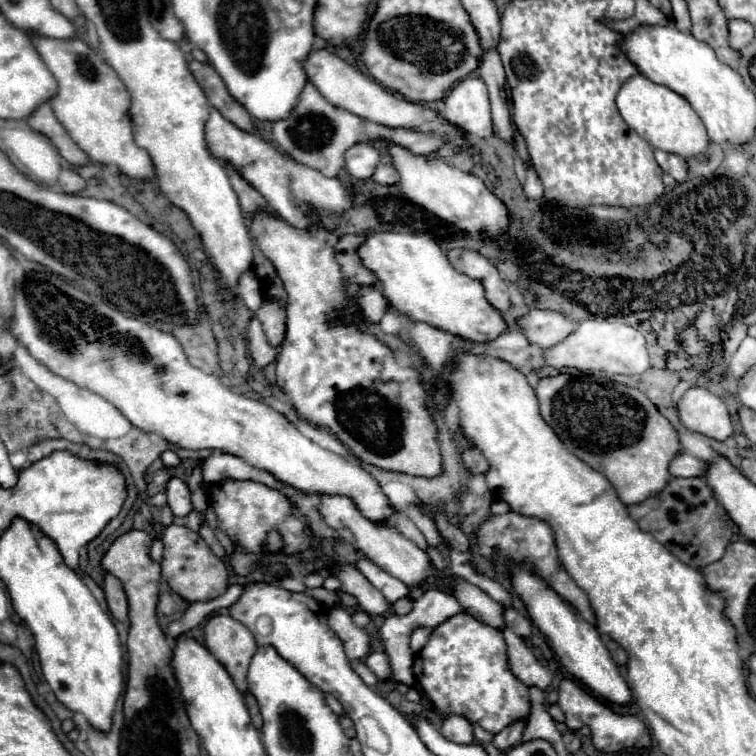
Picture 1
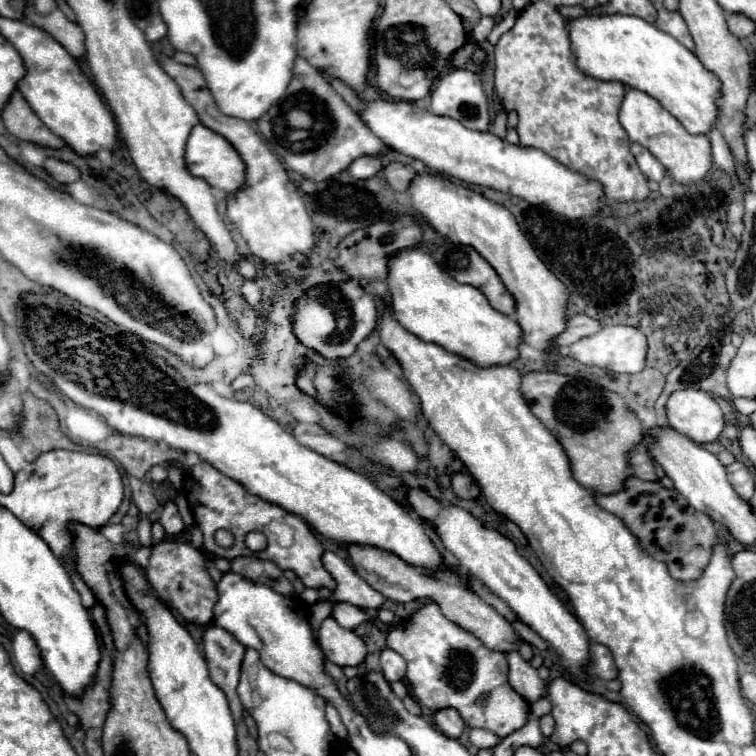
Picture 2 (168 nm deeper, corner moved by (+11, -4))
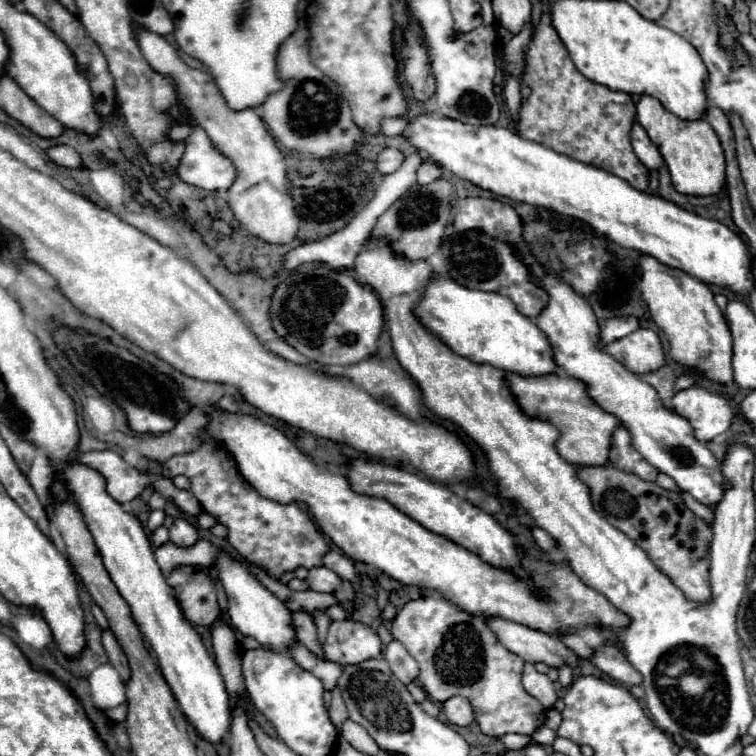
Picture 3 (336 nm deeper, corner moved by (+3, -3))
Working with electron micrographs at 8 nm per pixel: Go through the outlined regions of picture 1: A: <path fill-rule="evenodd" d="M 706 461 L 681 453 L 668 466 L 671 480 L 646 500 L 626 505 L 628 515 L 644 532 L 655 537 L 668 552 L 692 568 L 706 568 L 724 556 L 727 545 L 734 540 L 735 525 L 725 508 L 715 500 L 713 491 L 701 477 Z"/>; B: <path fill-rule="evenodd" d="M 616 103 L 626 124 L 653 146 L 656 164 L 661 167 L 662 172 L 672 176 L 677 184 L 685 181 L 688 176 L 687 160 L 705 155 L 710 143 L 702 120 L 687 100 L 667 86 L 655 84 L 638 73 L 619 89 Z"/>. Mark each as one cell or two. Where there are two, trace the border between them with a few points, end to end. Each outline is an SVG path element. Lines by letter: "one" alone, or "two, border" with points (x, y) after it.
A: two, border (672, 477), (695, 475), (700, 477)
B: two, border (654, 149), (669, 151), (680, 155), (686, 160)

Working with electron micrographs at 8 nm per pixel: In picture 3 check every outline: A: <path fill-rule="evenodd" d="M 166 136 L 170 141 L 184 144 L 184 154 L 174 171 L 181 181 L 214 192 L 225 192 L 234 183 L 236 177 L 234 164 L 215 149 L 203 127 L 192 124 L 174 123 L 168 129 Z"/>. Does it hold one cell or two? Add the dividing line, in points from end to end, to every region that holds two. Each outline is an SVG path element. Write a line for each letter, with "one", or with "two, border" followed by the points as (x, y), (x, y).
A: one

